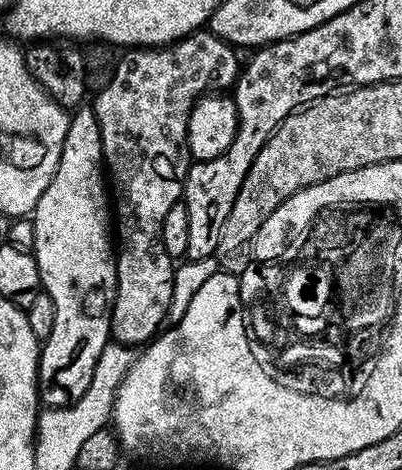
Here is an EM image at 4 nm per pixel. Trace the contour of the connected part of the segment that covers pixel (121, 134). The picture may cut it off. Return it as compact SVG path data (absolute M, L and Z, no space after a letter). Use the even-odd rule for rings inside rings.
M200 28L194 30L192 34L187 34L180 38L178 42L173 42L169 46L162 48L131 48L127 54L115 66L115 71L111 74L111 79L99 90L99 95L93 101L93 109L97 116L97 124L101 128L101 144L103 145L103 161L106 173L109 175L109 186L113 191L113 198L119 203L113 206L113 230L117 235L117 257L115 260L115 271L117 272L117 284L115 285L115 303L111 306L111 338L118 342L120 346L130 346L132 348L142 347L152 341L164 329L171 312L171 301L173 300L173 284L175 283L176 263L165 252L161 244L161 224L165 224L165 212L173 208L183 197L183 181L187 179L187 167L189 165L189 151L187 148L187 125L191 109L195 106L195 101L211 92L227 92L234 87L239 78L241 69L241 58L237 55L236 47L231 43L221 40L210 29Z

